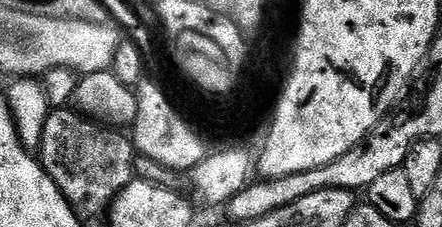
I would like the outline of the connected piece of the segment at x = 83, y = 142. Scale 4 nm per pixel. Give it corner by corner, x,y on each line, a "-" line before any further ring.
72,108
53,109
49,113
40,148
52,156
57,154
59,162
68,172
71,178
66,183
68,198
77,202
83,195
90,205
105,209
135,179
134,164
138,157
136,147
123,134
123,131
100,123

